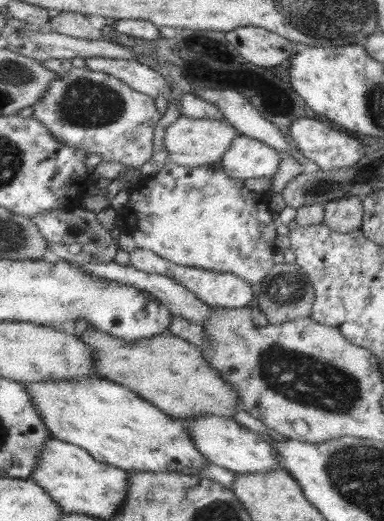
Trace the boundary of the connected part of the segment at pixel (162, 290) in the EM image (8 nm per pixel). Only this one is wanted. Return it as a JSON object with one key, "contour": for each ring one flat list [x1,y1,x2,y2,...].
{"contour":[[96,262,89,263,89,265,82,265,82,268,91,275,96,275,109,281,131,285,141,291,146,291,154,295,161,303,165,304,169,308,169,311,172,311,172,315,184,317,187,321,196,324,205,323,211,317,212,311,216,310,216,306,211,306,201,301,192,291,189,291,188,287,177,283,176,280,166,275,141,271,140,268,131,265,120,265,116,262,101,263,101,265]]}

